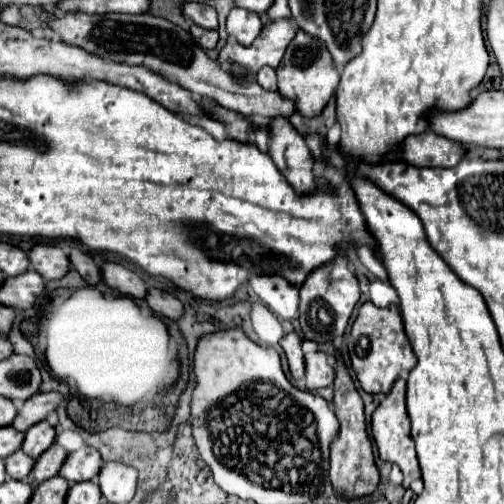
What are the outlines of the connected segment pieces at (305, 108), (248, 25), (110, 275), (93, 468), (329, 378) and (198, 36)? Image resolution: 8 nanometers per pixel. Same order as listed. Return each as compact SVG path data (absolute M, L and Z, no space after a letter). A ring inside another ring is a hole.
M298 29L296 37L290 41L282 65L276 69L276 73L278 73L278 91L282 93L282 97L292 99L296 103L296 111L300 111L304 117L320 115L320 111L326 107L328 99L332 97L340 81L340 71L336 69L326 45L316 37L310 37L302 29Z
M234 7L226 21L226 31L230 37L234 37L240 45L252 45L252 41L258 37L262 29L262 21L258 15Z
M102 263L102 281L104 285L120 291L122 295L144 299L146 297L146 283L130 269L118 265L118 263Z
M86 445L86 447L70 453L60 475L72 483L90 481L100 473L100 467L102 467L102 455L96 449Z
M306 353L306 387L310 391L330 387L334 383L334 367L326 353Z
M192 25L190 33L204 49L214 49L218 43L218 31L210 31L210 29L202 29L198 25Z

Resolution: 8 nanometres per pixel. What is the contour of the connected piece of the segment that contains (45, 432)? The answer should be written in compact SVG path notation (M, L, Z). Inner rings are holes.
M40 421L38 425L34 425L26 431L26 441L22 443L22 451L30 453L30 457L38 459L54 443L54 437L56 437L56 429L50 423Z

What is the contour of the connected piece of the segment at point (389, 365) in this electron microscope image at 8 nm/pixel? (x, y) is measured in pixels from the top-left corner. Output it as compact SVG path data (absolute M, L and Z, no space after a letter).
M366 301L360 307L358 317L352 325L348 353L350 353L352 369L360 381L360 387L366 393L388 393L392 389L392 383L398 377L408 377L408 373L416 365L416 355L404 333L402 313L396 305L376 307L374 303Z

